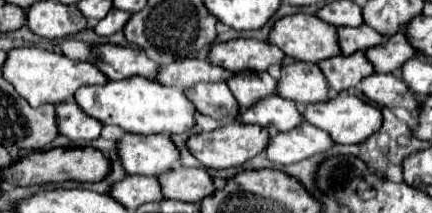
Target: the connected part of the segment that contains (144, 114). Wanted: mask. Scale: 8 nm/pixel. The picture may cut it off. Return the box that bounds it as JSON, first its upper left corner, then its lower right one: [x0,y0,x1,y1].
[74,78,196,134]

